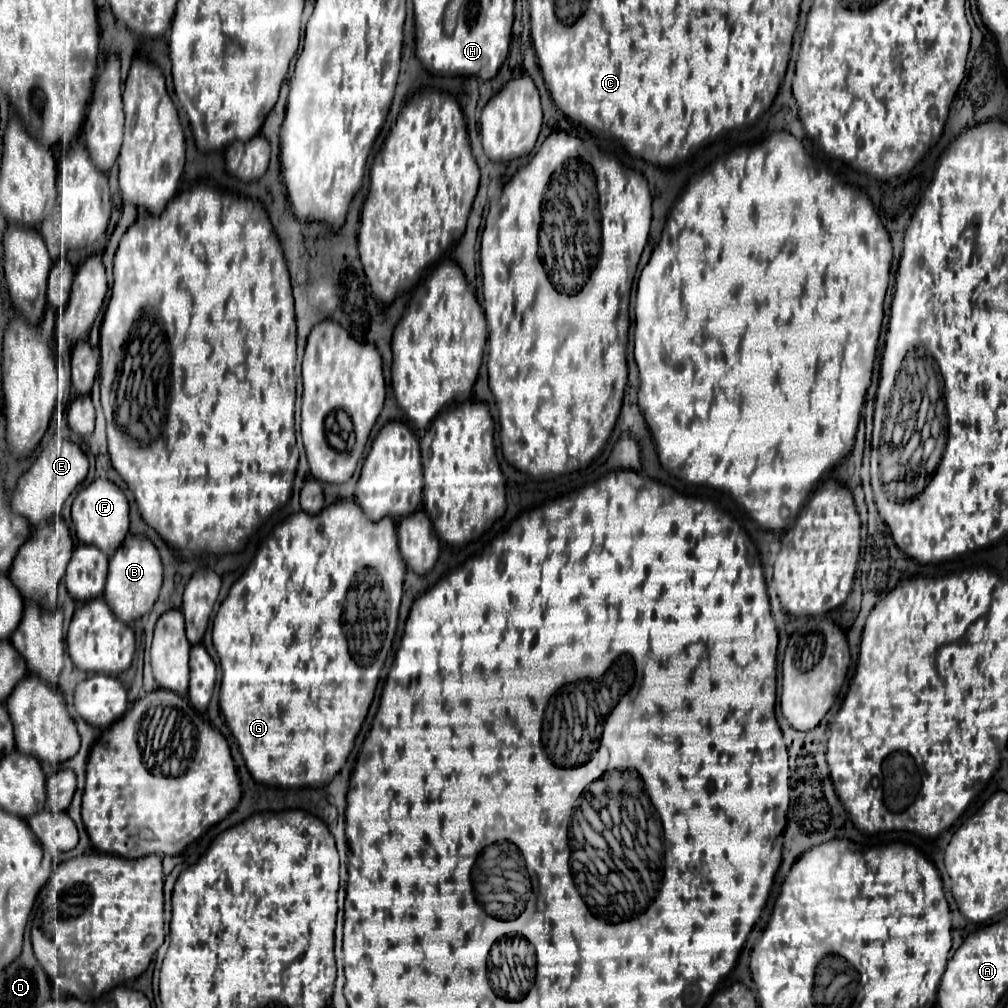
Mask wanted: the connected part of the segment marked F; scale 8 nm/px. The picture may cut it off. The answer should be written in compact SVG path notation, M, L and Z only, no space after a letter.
M97 478L89 486L81 488L77 498L73 500L73 526L81 544L97 546L103 554L113 556L115 550L123 544L129 530L129 504L125 494L109 480Z

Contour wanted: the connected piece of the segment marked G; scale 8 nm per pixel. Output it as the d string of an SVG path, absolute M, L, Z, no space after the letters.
M339 500L319 512L317 516L309 516L305 512L293 514L285 524L281 524L273 536L259 548L257 556L249 564L247 572L231 586L229 596L223 600L215 620L213 620L213 646L217 650L221 670L223 670L223 682L221 682L221 712L225 716L225 722L235 736L239 750L243 754L243 760L247 764L247 770L257 782L271 784L271 786L283 786L283 788L319 788L329 784L345 766L355 738L365 722L365 716L369 712L369 706L375 696L375 688L379 682L379 672L385 662L385 654L389 652L391 640L395 636L397 628L397 616L399 616L399 604L401 604L401 592L403 592L403 578L405 578L405 564L401 564L401 556L397 556L397 532L395 532L395 522L393 520L381 520L381 524L373 524L361 508L357 508L355 500Z

